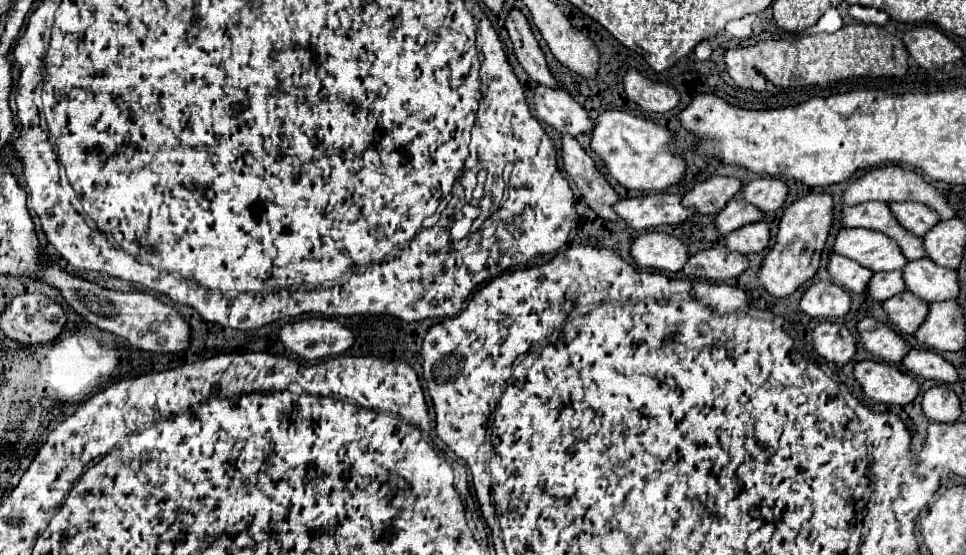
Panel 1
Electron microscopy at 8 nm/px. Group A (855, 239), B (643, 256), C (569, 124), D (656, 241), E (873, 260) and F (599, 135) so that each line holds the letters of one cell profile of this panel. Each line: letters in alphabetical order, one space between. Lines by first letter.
A E
B D
C
F

